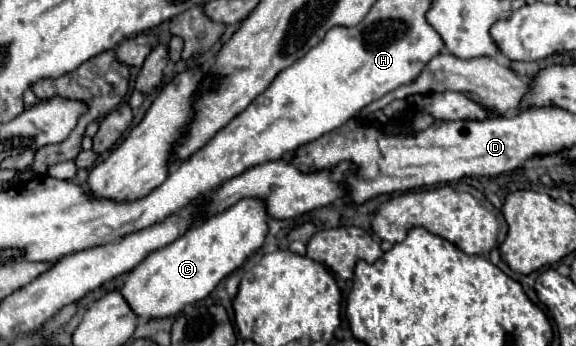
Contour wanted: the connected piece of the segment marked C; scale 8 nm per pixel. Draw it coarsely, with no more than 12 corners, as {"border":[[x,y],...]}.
{"border":[[239,200],[149,254],[119,292],[161,320],[209,296],[263,244]]}

